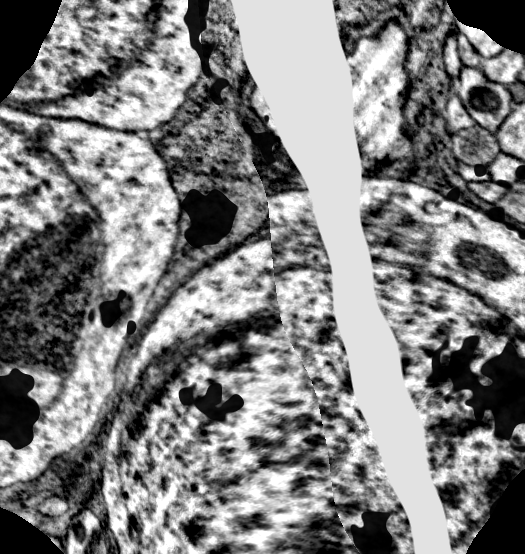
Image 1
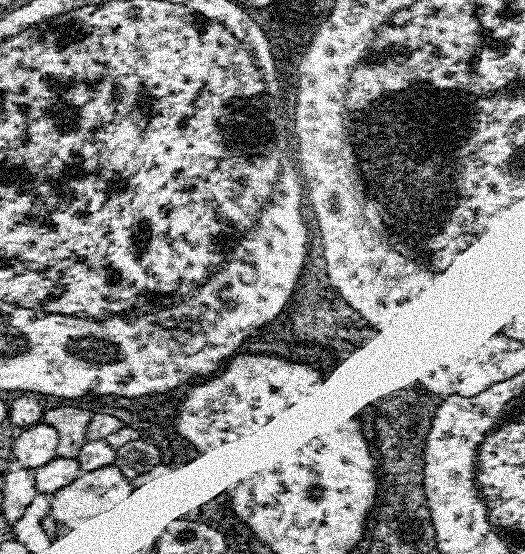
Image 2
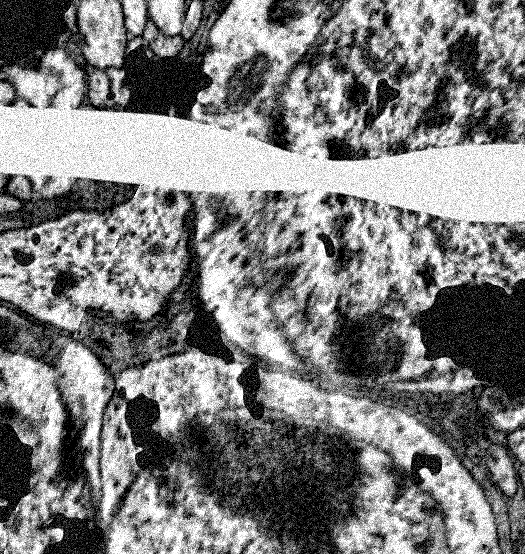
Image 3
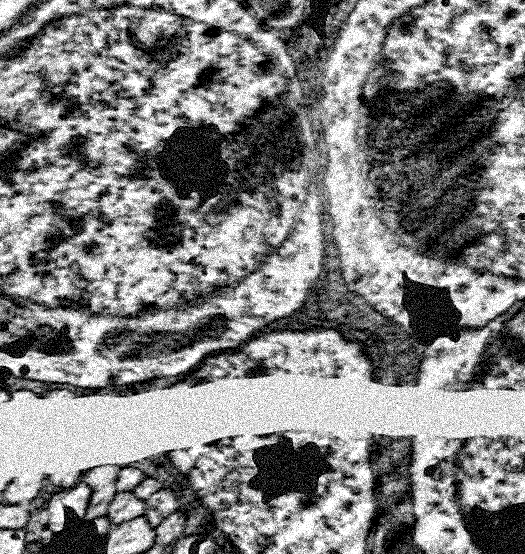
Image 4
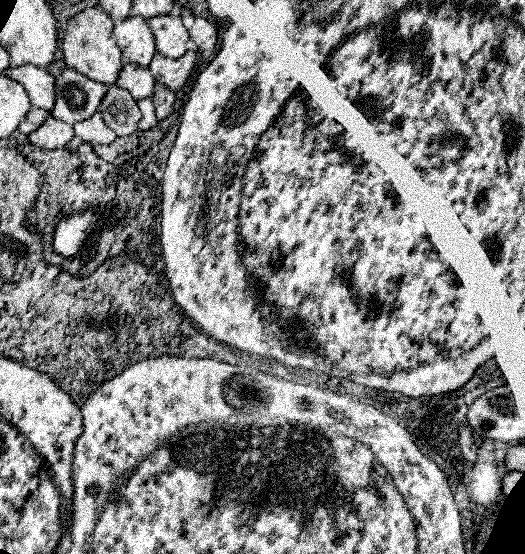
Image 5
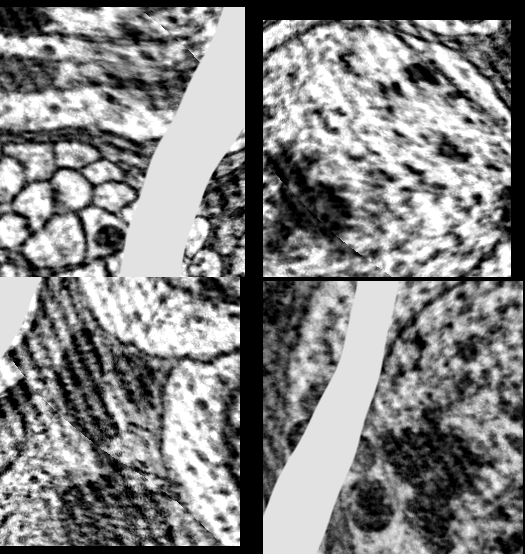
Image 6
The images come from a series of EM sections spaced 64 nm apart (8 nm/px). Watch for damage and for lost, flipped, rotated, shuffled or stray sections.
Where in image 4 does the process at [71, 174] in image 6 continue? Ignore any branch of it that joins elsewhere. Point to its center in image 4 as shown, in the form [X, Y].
[125, 507]

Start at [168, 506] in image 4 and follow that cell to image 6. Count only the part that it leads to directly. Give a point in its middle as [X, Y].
[111, 197]

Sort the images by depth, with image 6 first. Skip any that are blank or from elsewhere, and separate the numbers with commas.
6, 5, 1, 2, 3, 4

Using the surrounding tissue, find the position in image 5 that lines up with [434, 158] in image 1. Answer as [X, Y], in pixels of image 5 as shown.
[140, 150]

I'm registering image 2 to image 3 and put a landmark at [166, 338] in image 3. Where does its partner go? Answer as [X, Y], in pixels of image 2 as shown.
[340, 319]

